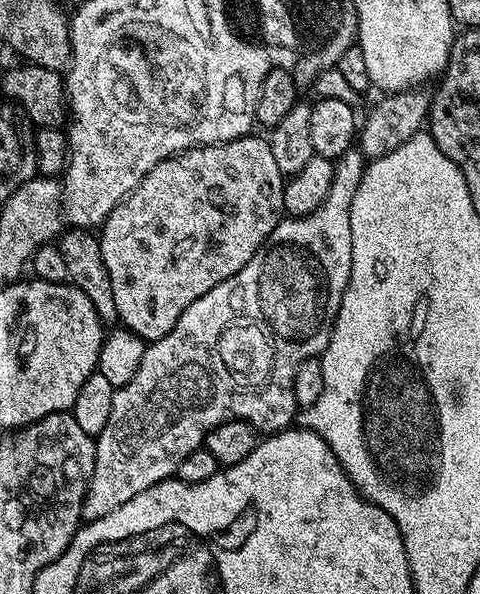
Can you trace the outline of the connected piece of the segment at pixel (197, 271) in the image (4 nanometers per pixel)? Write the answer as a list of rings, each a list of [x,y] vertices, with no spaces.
[[[257,135],[240,136],[238,140],[232,140],[226,144],[207,144],[199,148],[191,148],[179,156],[174,156],[171,160],[159,162],[159,166],[152,168],[143,178],[143,182],[139,182],[139,186],[133,193],[125,197],[119,206],[115,206],[115,210],[111,210],[105,223],[100,225],[99,239],[102,260],[103,265],[107,268],[108,277],[111,278],[117,319],[135,335],[141,336],[144,341],[152,342],[166,336],[175,326],[175,322],[179,322],[179,314],[183,314],[183,310],[187,310],[187,306],[191,306],[191,302],[195,302],[195,298],[203,298],[203,294],[207,294],[207,290],[219,286],[219,282],[231,278],[239,270],[243,270],[243,266],[247,266],[247,262],[251,262],[253,255],[261,249],[266,238],[273,233],[275,226],[281,223],[285,212],[283,206],[285,180],[279,170],[279,165],[275,163],[275,158],[271,154],[268,139],[264,135]]]

